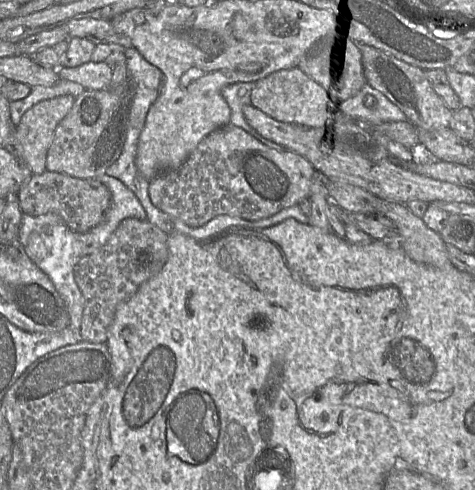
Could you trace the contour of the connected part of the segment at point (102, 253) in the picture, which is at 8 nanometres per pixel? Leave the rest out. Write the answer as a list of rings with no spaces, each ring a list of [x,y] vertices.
[[[126,218],[118,225],[109,240],[92,254],[85,256],[74,267],[74,278],[84,298],[81,321],[81,339],[90,343],[106,343],[107,331],[119,305],[128,300],[148,279],[165,265],[168,252],[168,235],[149,221]]]

